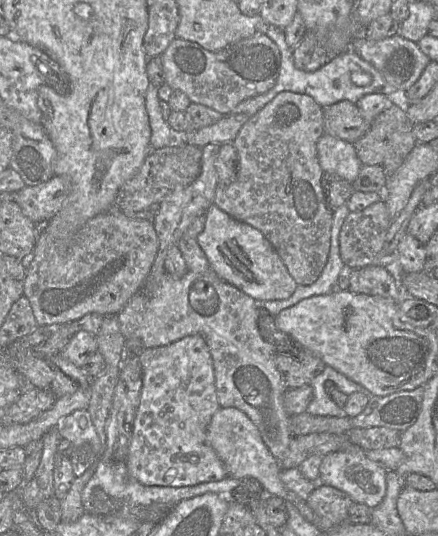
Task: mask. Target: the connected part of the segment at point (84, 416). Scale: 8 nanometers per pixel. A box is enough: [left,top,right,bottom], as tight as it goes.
[55,409,101,477]

